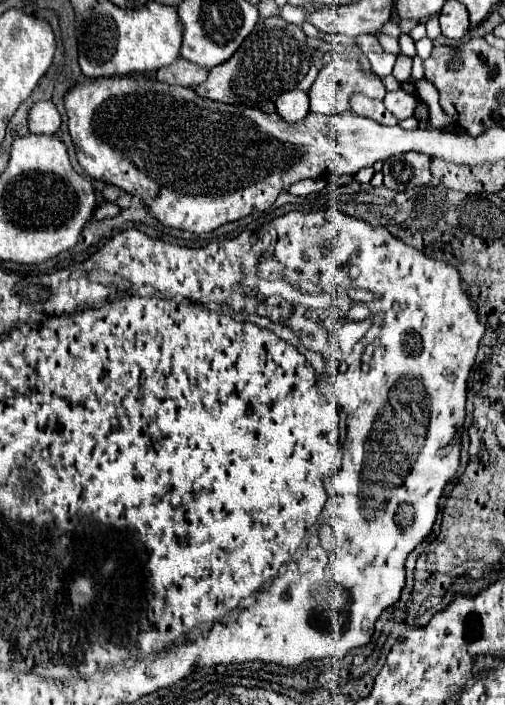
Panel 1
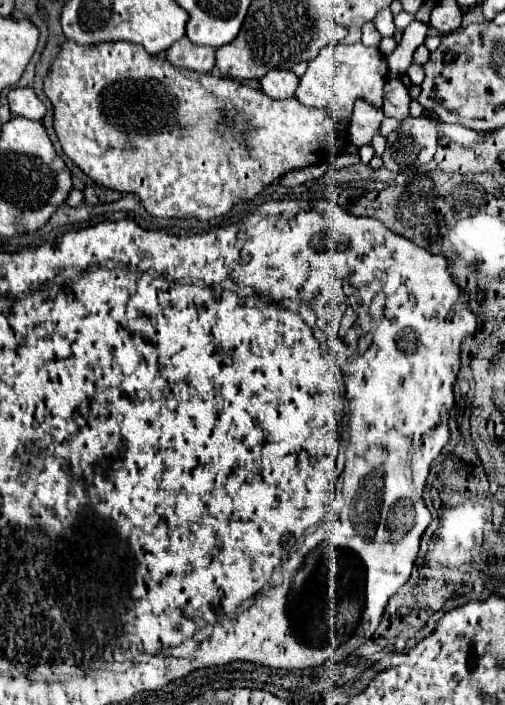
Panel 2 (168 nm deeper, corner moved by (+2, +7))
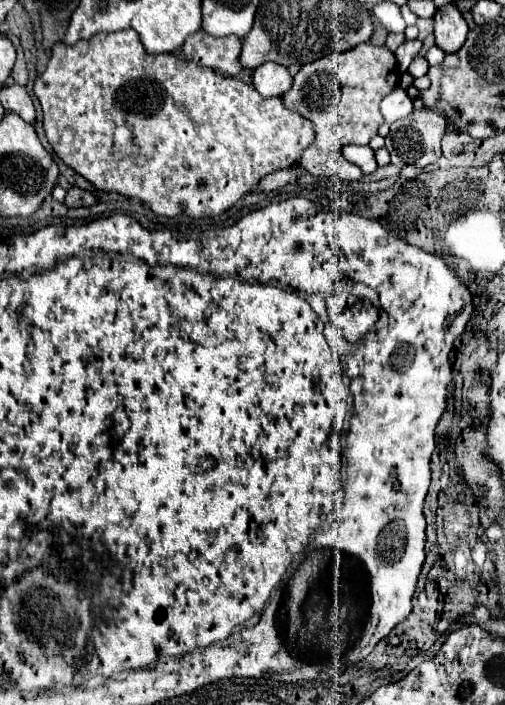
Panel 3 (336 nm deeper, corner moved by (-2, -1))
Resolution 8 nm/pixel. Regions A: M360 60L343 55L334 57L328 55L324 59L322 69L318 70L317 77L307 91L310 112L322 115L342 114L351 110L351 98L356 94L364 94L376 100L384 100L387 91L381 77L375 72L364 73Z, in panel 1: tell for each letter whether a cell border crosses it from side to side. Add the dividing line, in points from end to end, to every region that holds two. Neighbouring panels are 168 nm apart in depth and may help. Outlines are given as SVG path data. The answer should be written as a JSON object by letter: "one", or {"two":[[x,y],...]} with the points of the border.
{"A":"one"}

